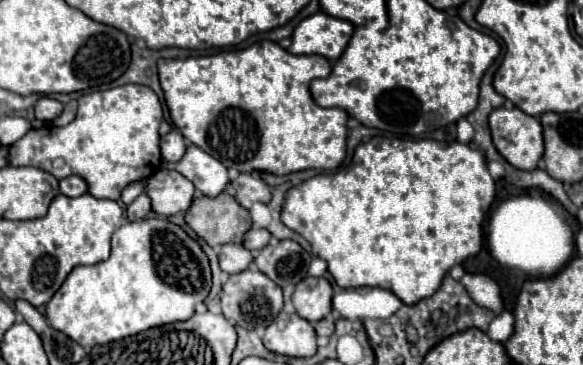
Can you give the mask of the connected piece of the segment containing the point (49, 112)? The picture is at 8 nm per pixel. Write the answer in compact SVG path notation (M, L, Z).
M42 96L36 106L34 106L34 112L36 112L36 118L42 120L42 122L52 122L56 116L60 116L62 112L62 102L54 100L54 98L48 98L48 96Z

